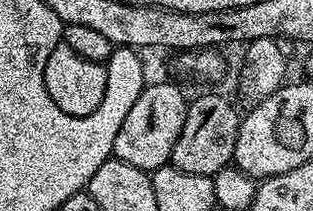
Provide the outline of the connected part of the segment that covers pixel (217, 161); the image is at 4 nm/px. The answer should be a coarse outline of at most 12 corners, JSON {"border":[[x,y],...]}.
{"border":[[216,92],[193,99],[170,162],[215,176],[233,163],[241,113]]}

